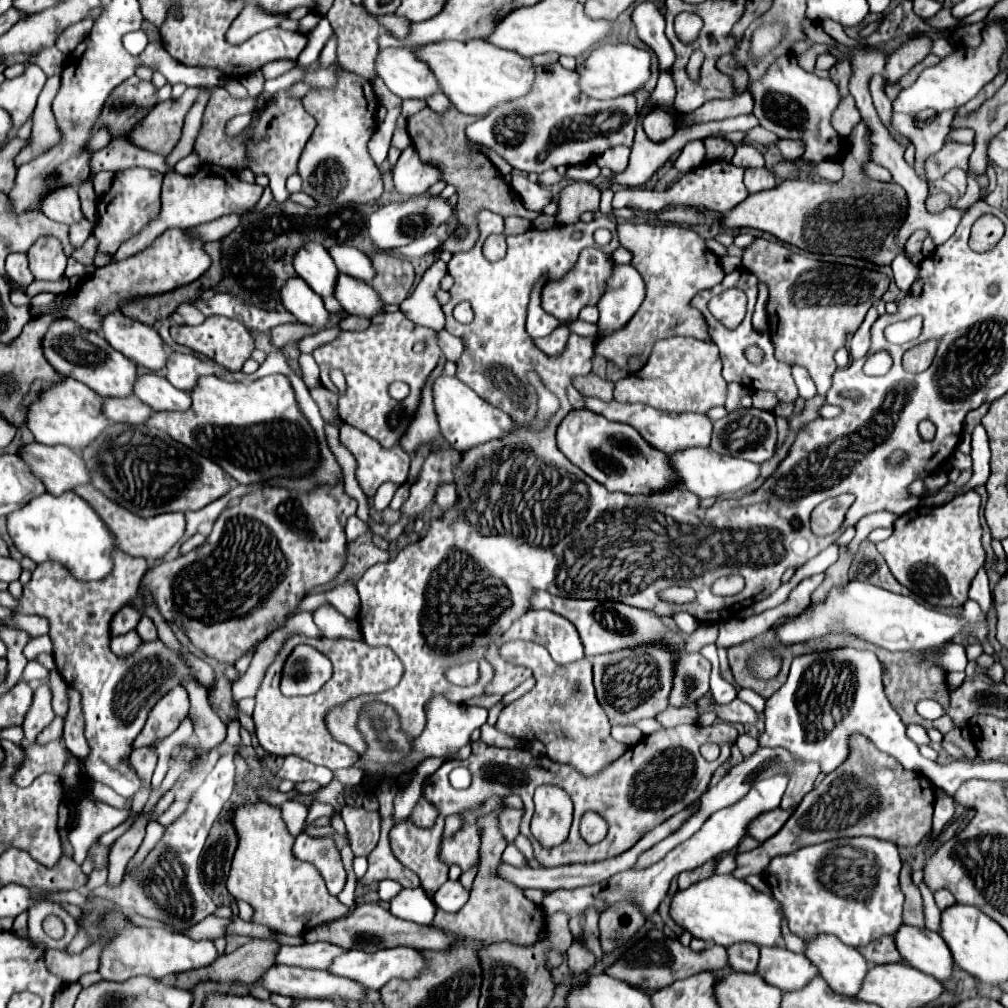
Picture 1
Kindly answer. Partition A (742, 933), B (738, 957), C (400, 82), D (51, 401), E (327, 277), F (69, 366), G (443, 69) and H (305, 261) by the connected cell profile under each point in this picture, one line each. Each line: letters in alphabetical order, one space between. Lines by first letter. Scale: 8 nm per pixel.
A
B
C
D
E H
F
G

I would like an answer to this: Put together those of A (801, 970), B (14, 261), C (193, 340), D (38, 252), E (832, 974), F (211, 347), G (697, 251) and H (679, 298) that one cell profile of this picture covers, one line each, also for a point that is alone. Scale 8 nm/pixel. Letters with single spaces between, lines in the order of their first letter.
A
B
C F
D
E
G H

